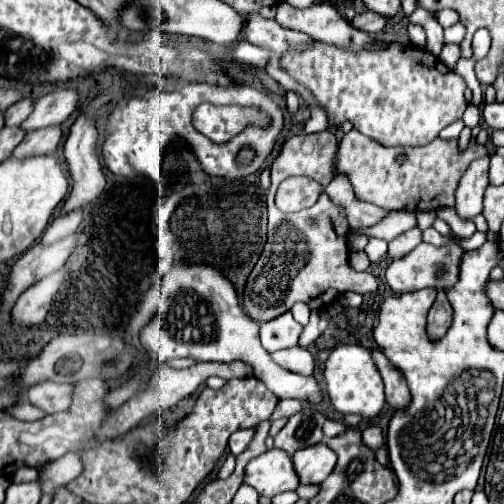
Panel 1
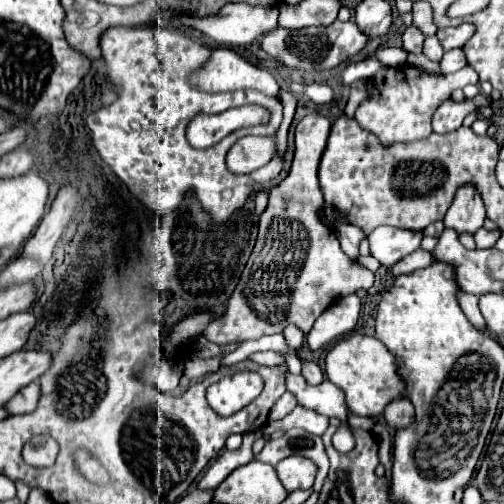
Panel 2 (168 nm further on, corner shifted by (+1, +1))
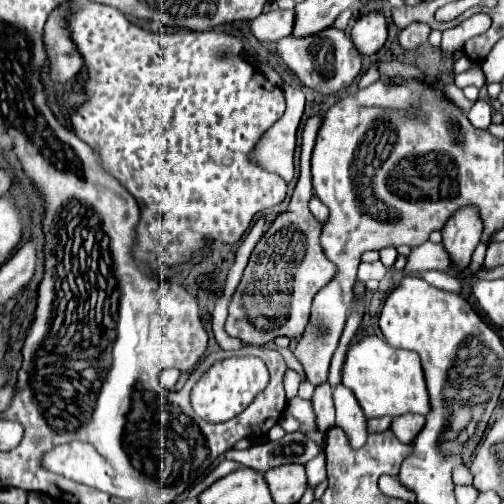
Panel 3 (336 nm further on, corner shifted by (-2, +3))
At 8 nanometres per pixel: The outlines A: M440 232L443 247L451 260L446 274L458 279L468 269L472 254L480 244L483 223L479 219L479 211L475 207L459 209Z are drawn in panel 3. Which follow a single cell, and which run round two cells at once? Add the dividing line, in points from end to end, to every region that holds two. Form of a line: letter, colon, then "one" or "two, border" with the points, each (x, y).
A: one

